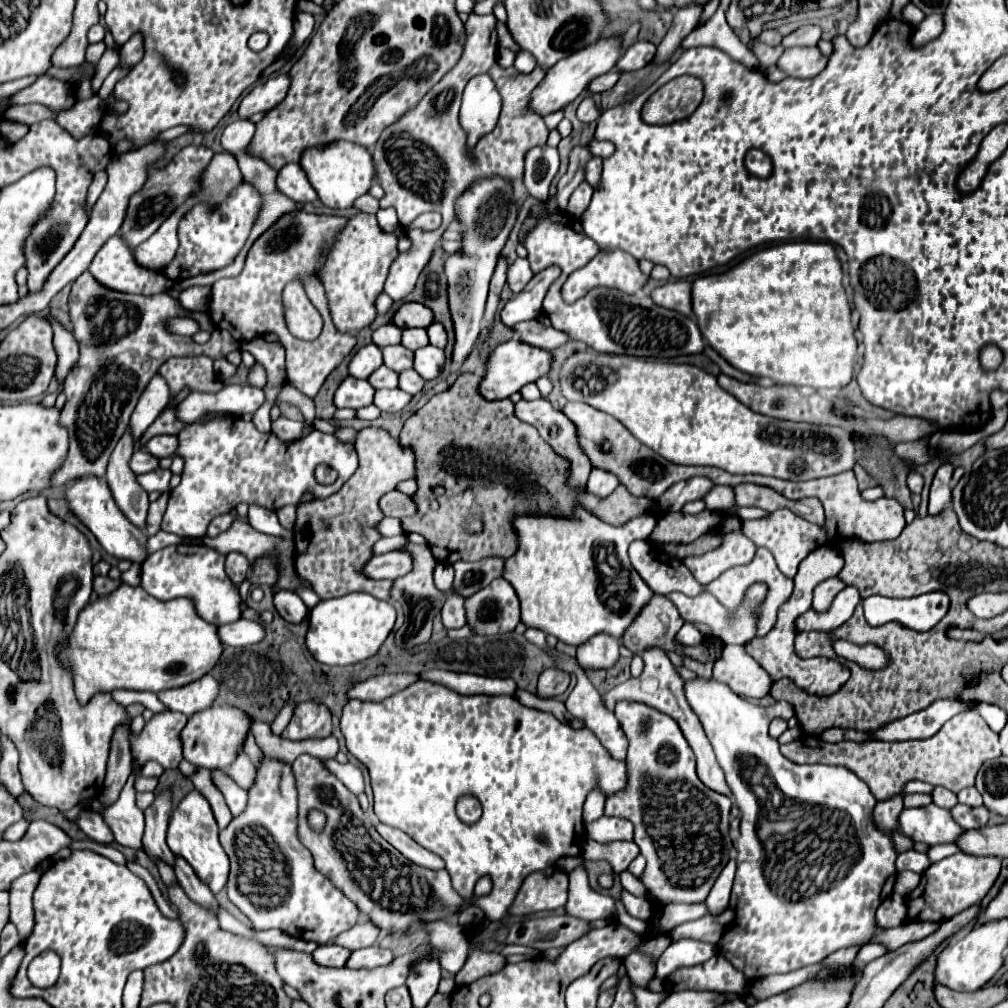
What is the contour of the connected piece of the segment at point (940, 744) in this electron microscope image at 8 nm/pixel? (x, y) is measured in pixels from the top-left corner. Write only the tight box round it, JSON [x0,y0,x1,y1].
[780,711,1000,801]

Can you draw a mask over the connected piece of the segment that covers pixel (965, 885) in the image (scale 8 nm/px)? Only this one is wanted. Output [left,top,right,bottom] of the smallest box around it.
[906,853,1002,921]

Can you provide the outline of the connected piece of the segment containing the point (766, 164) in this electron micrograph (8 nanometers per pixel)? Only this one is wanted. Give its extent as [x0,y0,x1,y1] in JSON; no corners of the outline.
[746,149,772,177]

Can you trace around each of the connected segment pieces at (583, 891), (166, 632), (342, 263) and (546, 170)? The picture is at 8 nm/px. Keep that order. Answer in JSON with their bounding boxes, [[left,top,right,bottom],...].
[[566,865,616,921],[56,583,220,705],[316,213,400,333],[524,145,558,201]]

